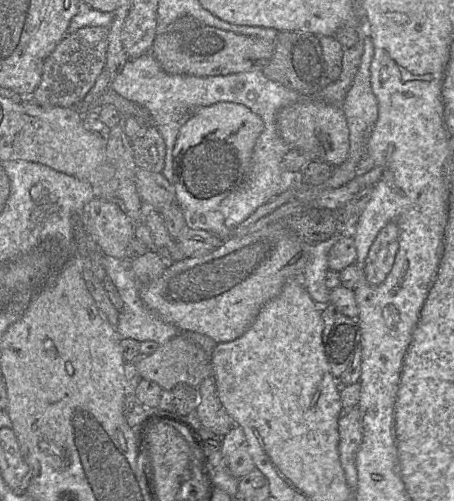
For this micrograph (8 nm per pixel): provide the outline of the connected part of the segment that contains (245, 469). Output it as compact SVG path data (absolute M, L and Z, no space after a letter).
M234 425L223 437L221 453L227 469L236 479L248 475L255 468L244 431L240 426Z

